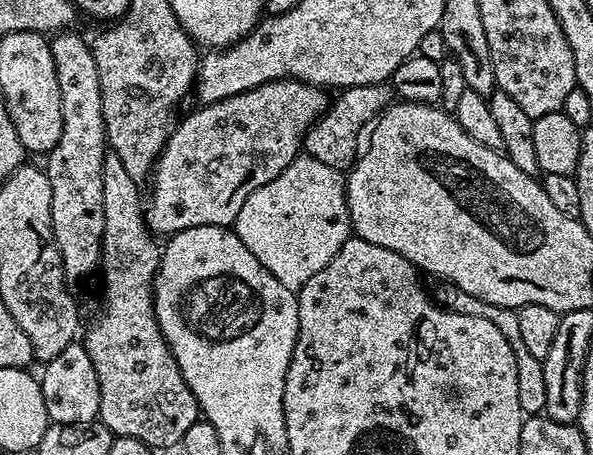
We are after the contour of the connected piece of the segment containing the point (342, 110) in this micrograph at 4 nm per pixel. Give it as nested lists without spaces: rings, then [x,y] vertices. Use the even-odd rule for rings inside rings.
[[[369,84],[368,86],[341,89],[335,96],[338,97],[335,100],[333,97],[326,113],[319,120],[315,120],[313,126],[306,131],[304,152],[305,155],[315,156],[320,162],[324,162],[324,166],[346,170],[353,165],[356,159],[354,131],[365,120],[373,121],[378,113],[391,103],[392,92],[386,84]]]

